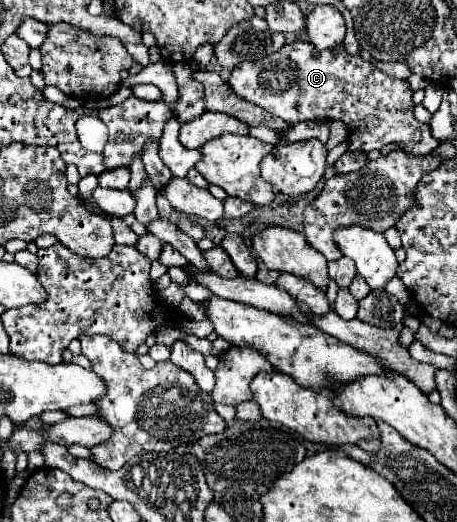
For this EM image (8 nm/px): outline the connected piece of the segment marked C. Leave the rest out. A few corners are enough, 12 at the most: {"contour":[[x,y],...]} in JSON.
{"contour":[[291,41],[229,87],[287,123],[345,121],[351,151],[439,145],[407,81]]}

